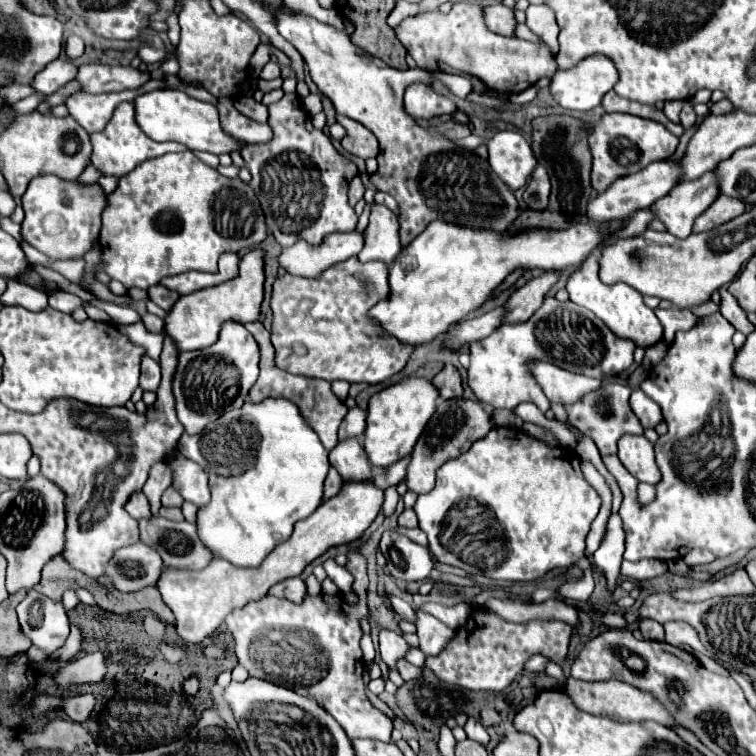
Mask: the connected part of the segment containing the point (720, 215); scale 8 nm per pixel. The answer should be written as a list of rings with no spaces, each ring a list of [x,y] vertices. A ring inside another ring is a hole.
[[[719,195],[717,201],[695,219],[693,233],[701,233],[701,231],[707,231],[707,229],[719,227],[719,225],[727,223],[727,219],[737,217],[739,213],[743,213],[743,209],[745,209],[745,203],[743,201],[739,201],[735,197]]]

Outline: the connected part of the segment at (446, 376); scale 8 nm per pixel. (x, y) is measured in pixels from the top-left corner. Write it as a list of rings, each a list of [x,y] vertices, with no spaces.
[[[445,365],[433,379],[433,383],[439,387],[443,399],[451,397],[461,397],[463,395],[463,385],[461,385],[461,375],[455,365]]]

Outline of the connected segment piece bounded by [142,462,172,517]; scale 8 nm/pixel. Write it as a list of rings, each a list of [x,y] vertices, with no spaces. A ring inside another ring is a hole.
[[[163,462],[155,463],[148,475],[148,479],[142,489],[150,502],[151,513],[153,516],[159,516],[161,507],[161,496],[164,491],[172,484],[172,472]]]

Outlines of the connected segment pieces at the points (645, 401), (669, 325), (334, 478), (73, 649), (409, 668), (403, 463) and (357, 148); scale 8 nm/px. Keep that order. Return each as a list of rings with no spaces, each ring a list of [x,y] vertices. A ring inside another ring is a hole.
[[[641,389],[633,391],[633,395],[631,395],[631,407],[633,407],[635,415],[639,417],[639,421],[641,421],[641,425],[645,429],[649,429],[649,427],[653,429],[653,427],[657,427],[663,421],[661,407],[655,401],[651,401]]]
[[[655,309],[655,315],[659,317],[663,329],[665,329],[665,335],[663,339],[665,341],[673,341],[675,333],[677,331],[683,331],[683,329],[691,329],[695,323],[697,323],[697,317],[687,311],[687,309]]]
[[[331,469],[329,477],[325,481],[325,499],[339,493],[339,489],[341,489],[341,477],[339,477],[339,473],[335,473],[335,469]]]
[[[71,623],[71,633],[69,637],[65,639],[65,643],[51,655],[53,661],[71,661],[79,651],[81,651],[81,643],[83,643],[83,635],[81,635],[81,629]]]
[[[399,661],[399,673],[405,681],[409,681],[409,679],[419,679],[423,675],[423,669],[411,665],[409,661]]]
[[[408,455],[390,466],[390,468],[386,470],[384,479],[381,479],[381,474],[377,474],[377,469],[373,469],[372,474],[375,487],[386,490],[390,486],[397,485],[403,481],[406,477],[406,468],[410,459],[411,455]]]
[[[337,115],[337,123],[341,123],[347,131],[347,135],[341,139],[341,145],[347,153],[357,155],[361,159],[377,157],[377,153],[379,153],[377,137],[367,127],[363,127],[361,123],[357,123],[349,117],[343,117],[343,115]]]

